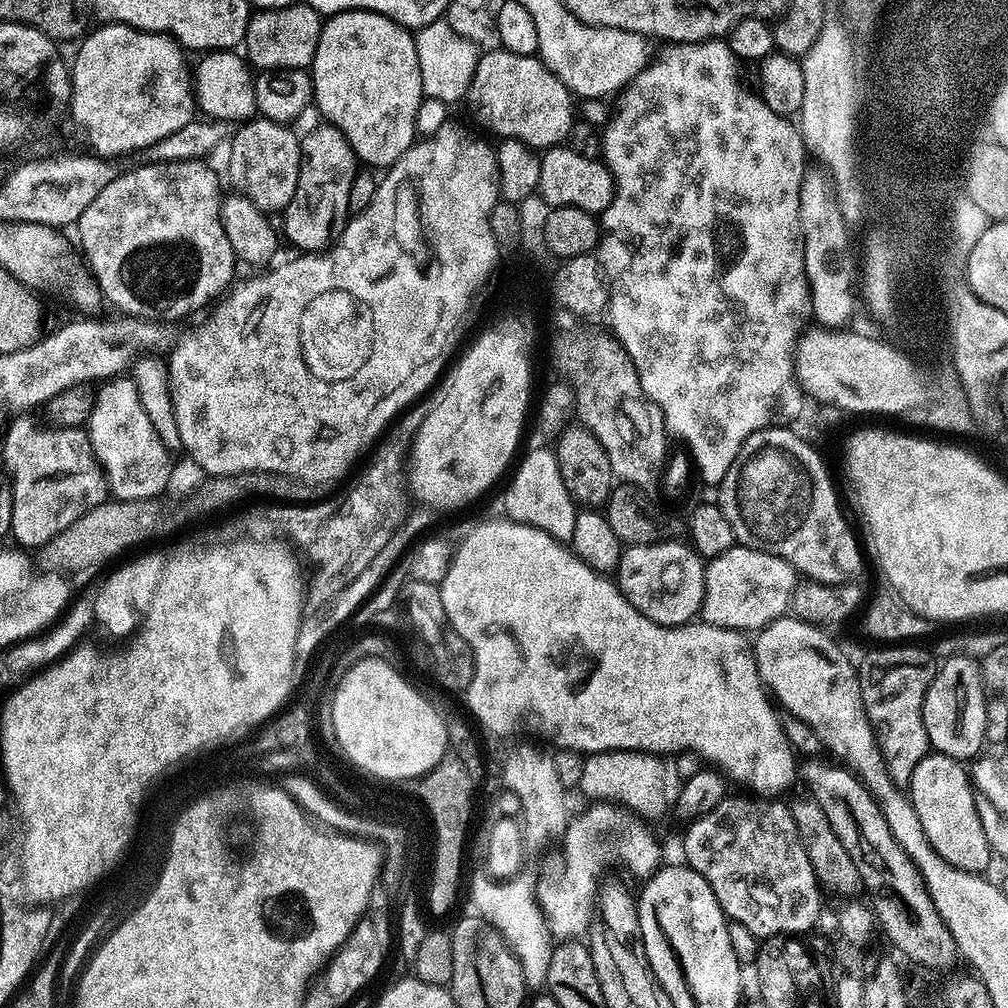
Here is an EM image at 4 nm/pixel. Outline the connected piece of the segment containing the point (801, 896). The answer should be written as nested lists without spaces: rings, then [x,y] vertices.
[[[729,795],[718,802],[714,810],[691,821],[684,836],[683,859],[688,867],[710,882],[710,890],[714,890],[714,898],[718,898],[718,906],[731,923],[746,926],[746,930],[758,938],[787,938],[791,932],[807,934],[813,925],[813,916],[822,911],[822,889],[798,838],[792,809],[787,803],[784,805],[785,801],[780,798],[751,799]]]

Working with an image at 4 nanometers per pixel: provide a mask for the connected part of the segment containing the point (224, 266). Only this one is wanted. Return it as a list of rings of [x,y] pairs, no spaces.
[[[179,160],[178,162],[166,162],[165,164],[142,164],[132,166],[129,172],[128,169],[121,171],[120,176],[114,178],[114,182],[110,182],[110,186],[106,186],[106,190],[102,190],[102,194],[98,194],[98,198],[94,198],[94,202],[90,202],[90,206],[86,206],[86,210],[80,215],[78,221],[81,244],[79,244],[79,247],[82,249],[82,256],[87,267],[96,278],[96,284],[100,287],[103,299],[107,303],[109,300],[114,307],[121,308],[119,311],[125,317],[136,317],[140,320],[153,322],[180,320],[183,316],[188,316],[191,312],[198,311],[199,308],[205,307],[204,309],[207,309],[233,283],[232,275],[235,274],[236,268],[238,269],[238,261],[234,250],[230,250],[230,241],[226,238],[226,230],[222,230],[222,218],[220,217],[221,199],[220,180],[216,177],[215,170],[204,160]]]

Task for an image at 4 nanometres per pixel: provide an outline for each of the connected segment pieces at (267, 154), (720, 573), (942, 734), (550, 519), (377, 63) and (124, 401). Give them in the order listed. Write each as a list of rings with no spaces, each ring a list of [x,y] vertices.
[[[253,118],[241,123],[240,128],[231,137],[232,149],[228,152],[228,176],[239,195],[245,196],[254,206],[269,214],[283,213],[285,206],[294,198],[294,190],[298,186],[300,173],[300,142],[301,137],[287,124],[276,124],[273,120]]]
[[[733,546],[707,561],[704,569],[704,604],[700,607],[700,616],[705,624],[732,628],[745,634],[755,633],[789,611],[797,583],[796,569],[782,558],[760,548]]]
[[[965,656],[947,657],[937,667],[936,674],[926,690],[922,718],[926,726],[929,745],[935,751],[961,762],[968,762],[979,757],[982,752],[980,747],[985,747],[986,744],[984,684],[980,680],[979,663]]]
[[[546,446],[530,451],[519,464],[505,494],[505,515],[520,524],[530,524],[561,542],[571,541],[577,507],[562,482],[555,453]]]
[[[353,10],[329,15],[320,30],[310,75],[314,105],[321,117],[347,138],[361,165],[372,170],[387,170],[412,147],[418,136],[416,115],[425,94],[418,70],[416,37],[409,29],[377,12]]]
[[[113,378],[99,385],[96,405],[86,425],[92,452],[100,461],[111,495],[117,500],[151,500],[168,484],[172,464],[168,447],[154,434],[131,378]]]

